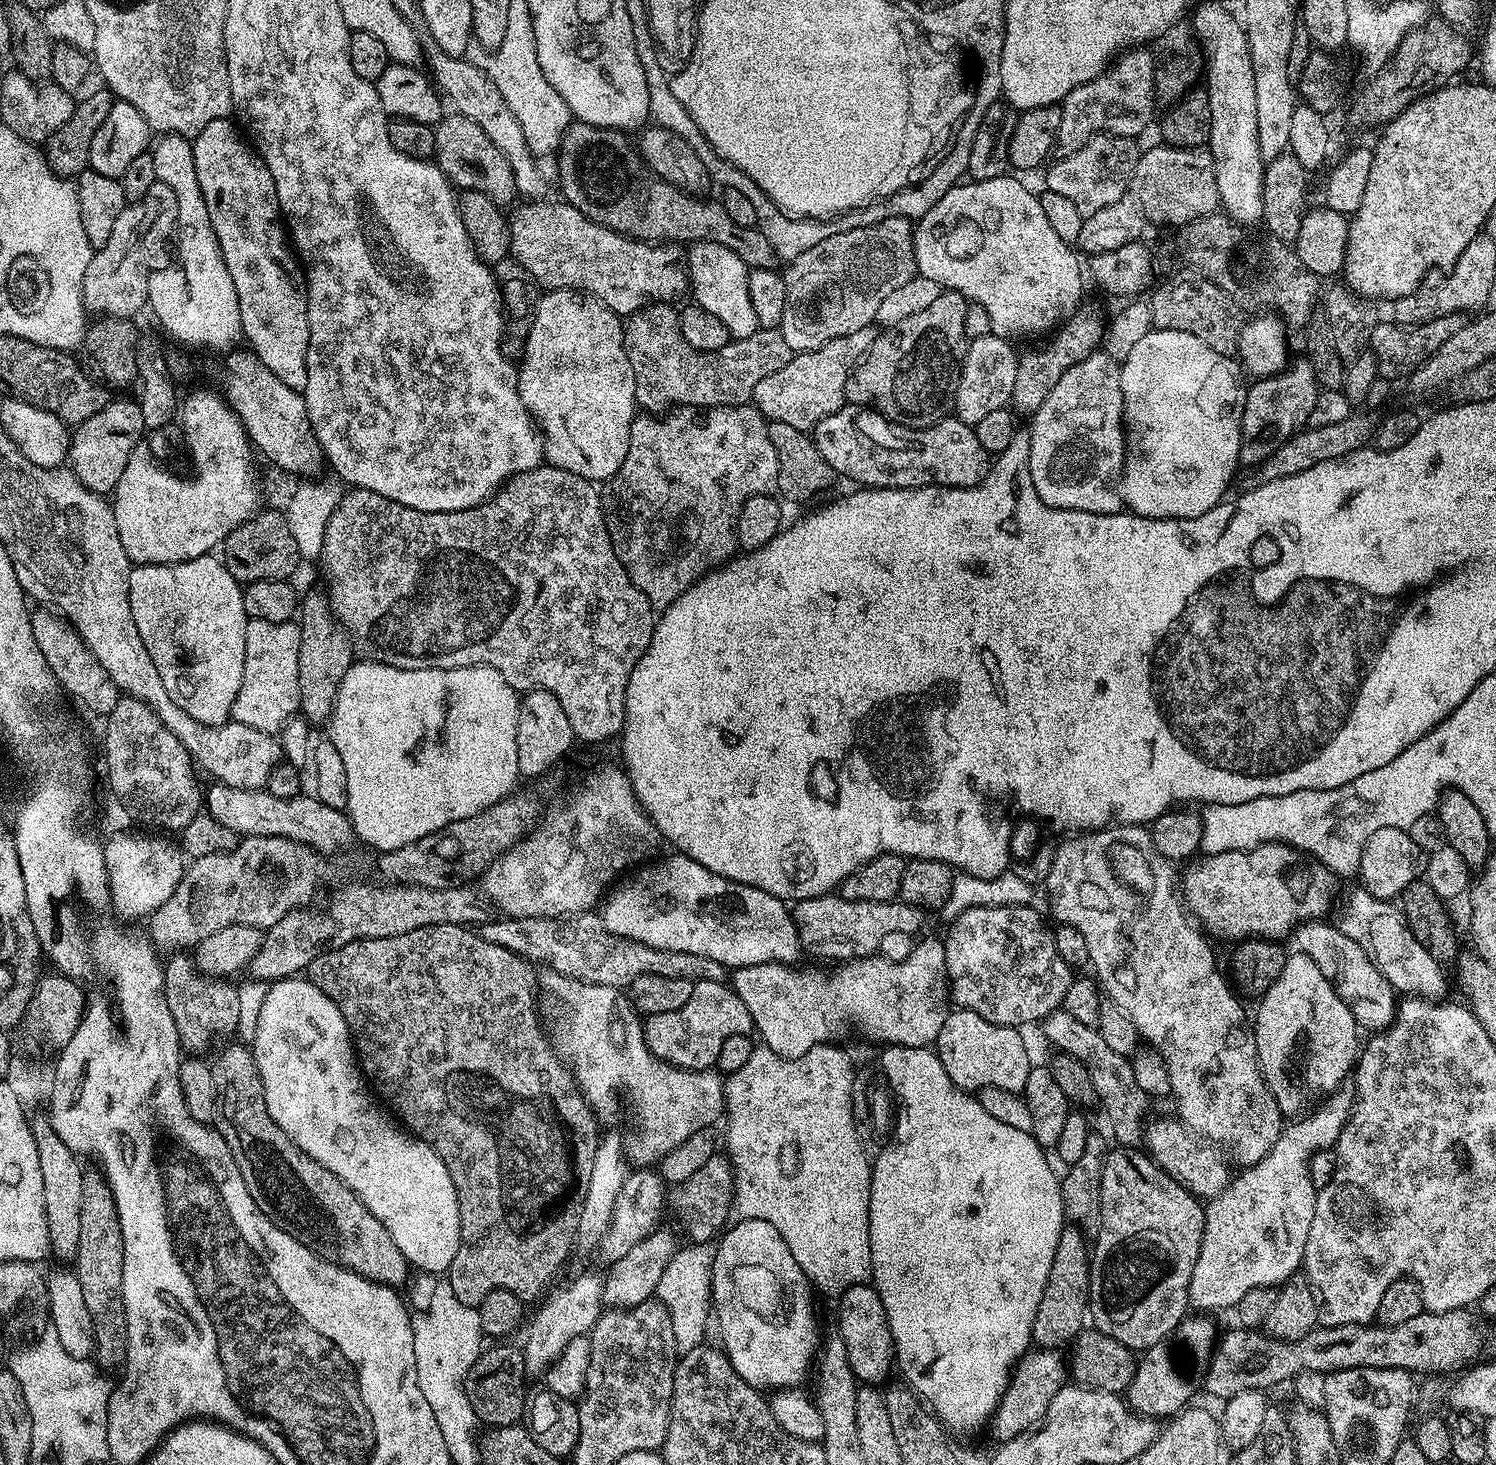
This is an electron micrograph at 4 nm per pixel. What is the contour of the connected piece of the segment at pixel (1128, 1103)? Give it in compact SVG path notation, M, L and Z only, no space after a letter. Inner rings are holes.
M1057 1010L1044 1017L1042 1021L1044 1036L1063 1055L1078 1058L1090 1070L1090 1082L1094 1082L1096 1099L1108 1111L1108 1120L1112 1123L1112 1132L1117 1136L1119 1143L1124 1146L1136 1146L1142 1140L1142 1125L1149 1115L1148 1104L1150 1098L1138 1086L1134 1078L1134 1070L1129 1057L1116 1053L1102 1038L1096 1027L1085 1026L1074 1018L1074 1014ZM1141 1123L1141 1124L1140 1124Z

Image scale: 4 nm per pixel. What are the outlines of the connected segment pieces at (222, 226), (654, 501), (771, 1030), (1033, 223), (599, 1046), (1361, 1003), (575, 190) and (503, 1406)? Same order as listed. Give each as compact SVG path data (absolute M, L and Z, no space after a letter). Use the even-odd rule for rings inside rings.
M225 118L209 122L192 140L194 154L194 174L198 176L198 186L210 214L210 226L218 238L226 270L234 278L234 290L238 290L240 326L247 347L286 386L303 390L308 381L306 374L306 350L310 342L310 322L308 321L308 289L301 261L294 251L286 225L282 219L278 194L274 190L274 178L255 147Z
M751 403L705 408L703 411L676 410L673 412L676 412L673 416L665 415L663 418L656 414L640 414L633 419L630 430L630 446L626 450L626 458L619 470L603 485L600 492L600 505L604 507L604 521L606 522L606 530L610 534L610 542L614 546L614 554L618 554L618 562L622 562L632 584L638 586L638 590L642 594L646 594L646 598L656 610L669 608L705 572L709 569L719 568L725 562L733 559L738 548L736 523L746 498L771 496L776 492L778 486L778 454L774 454L774 442L770 442L768 421Z
M928 936L924 941L917 943L909 956L902 962L890 962L883 956L877 954L875 956L866 956L862 960L849 960L841 963L840 968L833 976L823 976L820 972L795 972L795 967L787 964L755 964L754 966L746 966L745 968L737 968L731 973L730 987L736 992L738 998L746 1004L746 1010L750 1010L750 1018L754 1025L755 1031L760 1031L763 1047L774 1050L774 1054L778 1054L782 1058L802 1058L802 1054L806 1054L806 1050L810 1050L815 1044L827 1044L829 1042L839 1041L839 1036L847 1030L848 1027L857 1028L864 1036L869 1036L872 1040L881 1040L881 1045L906 1046L907 1048L926 1048L935 1045L938 1034L942 1030L942 1026L946 1022L950 1011L950 985L948 982L948 971L946 970L946 950L944 949L943 939Z
M1012 174L961 182L942 194L937 204L915 221L912 253L919 275L930 278L930 282L938 282L941 289L957 292L971 303L981 304L986 314L990 314L992 335L1009 342L1017 342L1023 336L1051 333L1082 304L1080 295L1084 292L1084 280L1080 277L1081 257L1077 249L1058 238L1042 211L1039 195L1035 191L1032 193L1022 181L1015 180Z
M552 974L549 977L549 990L568 1000L552 1028L550 1024L554 1047L564 1063L572 1069L576 1085L593 1109L610 1107L616 1100L616 1092L624 1092L632 1103L636 1137L632 1144L630 1140L626 1152L633 1161L636 1159L640 1163L637 1165L655 1165L666 1154L670 1154L674 1146L686 1142L690 1134L711 1129L711 1124L719 1116L721 1119L725 1115L725 1077L716 1070L693 1072L659 1060L646 1046L644 1030L635 1011L628 1010L617 1022L620 1044L616 1041L612 1023L620 1008L621 993L617 989L582 980L569 980L567 976Z
M1307 920L1306 923L1296 927L1290 940L1294 942L1295 951L1300 952L1318 970L1322 970L1323 976L1334 986L1336 993L1342 997L1345 1004L1354 1014L1357 1025L1361 1029L1383 1030L1392 1025L1392 1019L1396 1016L1398 993L1390 981L1383 976L1362 954L1362 948L1354 938L1346 938L1335 923L1328 924L1324 920Z
M573 122L569 124L568 129L564 132L564 137L560 142L560 150L558 155L555 157L556 168L560 171L560 188L564 191L563 199L574 205L574 207L579 210L583 216L590 218L590 222L598 222L604 228L609 228L615 232L622 232L626 236L631 236L632 239L638 240L641 242L695 242L698 240L705 240L706 242L718 242L718 246L726 246L726 250L734 250L734 254L738 254L738 258L742 258L742 262L746 265L749 270L754 268L776 268L778 264L778 257L774 246L770 246L770 242L766 242L766 234L762 234L760 229L757 227L752 228L743 228L738 226L737 223L733 221L726 214L726 210L723 209L723 206L720 202L708 200L709 198L697 198L695 196L689 196L688 193L684 192L680 188L676 188L672 184L667 184L664 180L659 178L650 181L644 180L644 174L646 175L645 169L642 167L642 160L639 155L634 151L633 145L632 148L628 145L628 140L623 131L617 130L615 128L599 128L593 124L582 124L579 122Z
M500 1342L497 1348L485 1347L480 1357L466 1374L464 1389L466 1398L474 1410L477 1421L488 1428L505 1428L520 1424L526 1416L526 1392L524 1396L524 1353L519 1347L511 1348L508 1342Z

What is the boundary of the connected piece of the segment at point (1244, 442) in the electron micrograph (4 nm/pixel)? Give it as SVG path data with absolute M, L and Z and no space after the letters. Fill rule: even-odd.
M1306 358L1293 359L1276 376L1265 376L1247 385L1244 394L1244 413L1240 419L1240 447L1252 456L1263 458L1272 453L1277 444L1283 444L1303 429L1318 395L1316 371Z

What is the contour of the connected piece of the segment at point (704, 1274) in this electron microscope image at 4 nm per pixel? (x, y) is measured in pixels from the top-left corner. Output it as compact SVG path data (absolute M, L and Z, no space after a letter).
M689 1243L688 1248L681 1247L670 1258L662 1282L658 1282L656 1296L664 1309L670 1314L670 1322L674 1326L676 1347L681 1353L689 1352L691 1348L703 1345L704 1331L710 1324L710 1309L712 1303L712 1257L714 1248L711 1243Z

